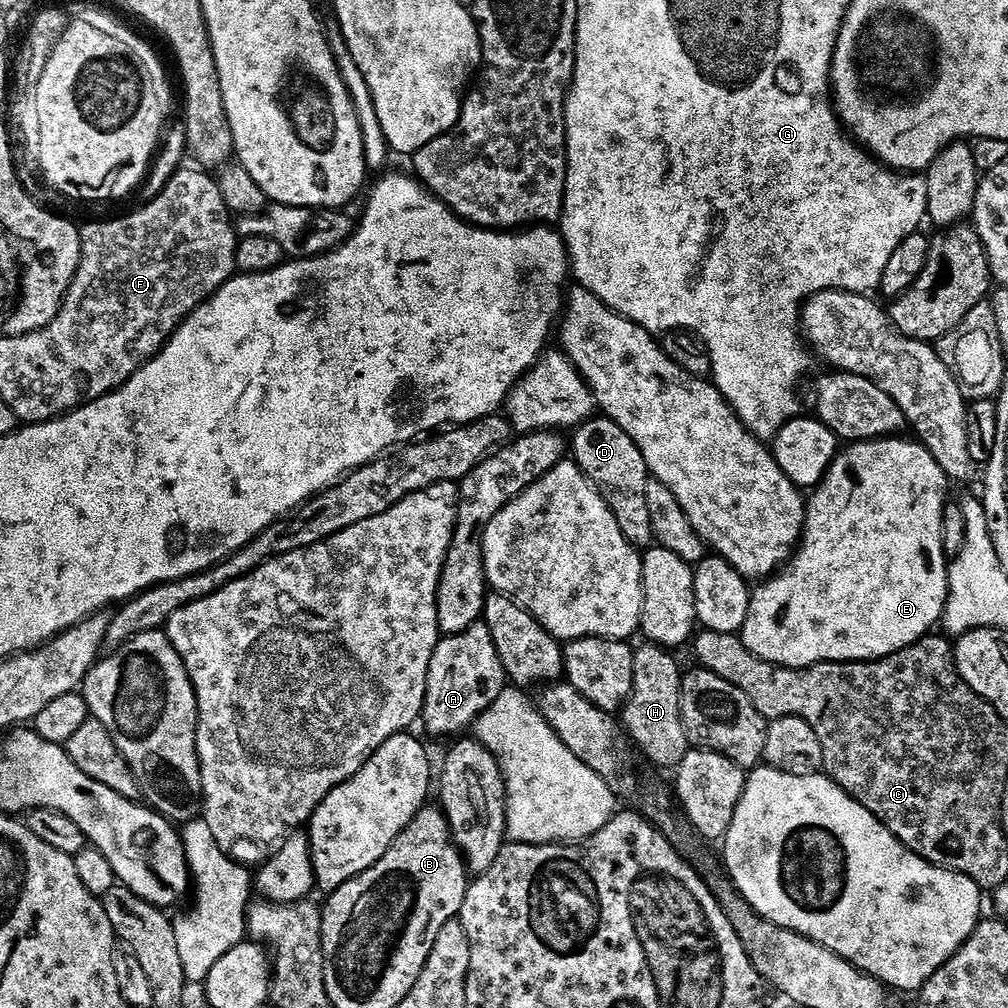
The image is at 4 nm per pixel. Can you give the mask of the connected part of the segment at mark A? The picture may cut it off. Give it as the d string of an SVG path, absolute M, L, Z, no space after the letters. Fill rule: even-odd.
M486 626L444 636L432 652L428 689L424 695L422 724L432 736L452 736L468 728L504 692L506 677L494 638Z

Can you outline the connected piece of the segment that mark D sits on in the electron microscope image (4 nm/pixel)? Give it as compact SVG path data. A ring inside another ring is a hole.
M599 416L586 420L571 433L571 459L600 489L600 495L612 507L612 513L624 537L637 546L651 545L654 535L648 514L648 498L645 495L650 483L650 473L642 458L642 450L638 450L630 434L626 434L626 430L622 430L615 419L607 420L606 417Z

